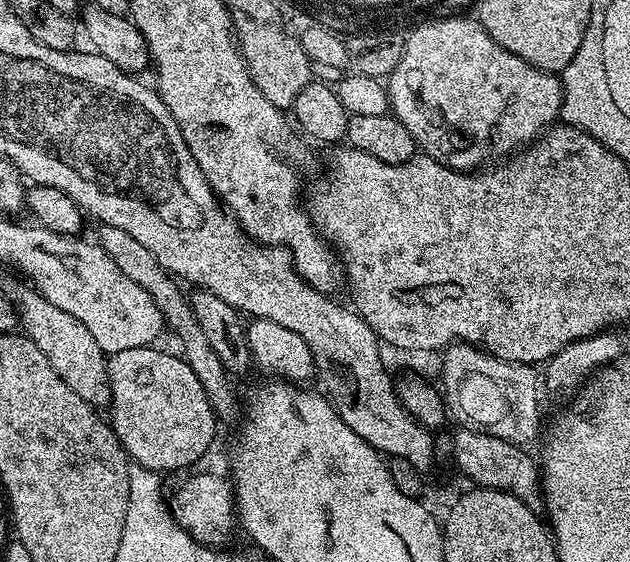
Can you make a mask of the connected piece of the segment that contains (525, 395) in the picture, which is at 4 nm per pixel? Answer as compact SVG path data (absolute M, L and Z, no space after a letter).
M457 342L455 344L449 344L447 348L443 349L442 356L444 356L444 361L440 364L440 380L444 383L444 388L442 387L442 399L444 401L444 406L449 417L452 416L457 421L455 422L461 428L470 428L473 432L484 432L488 436L493 436L494 438L502 438L506 442L511 444L519 444L521 446L528 446L528 443L537 436L541 431L540 428L540 388L542 392L542 384L536 381L537 369L531 364L519 364L518 362L510 362L509 360L500 360L497 356L490 355L489 352L484 351L483 348L477 348L475 344L470 344L467 342Z

